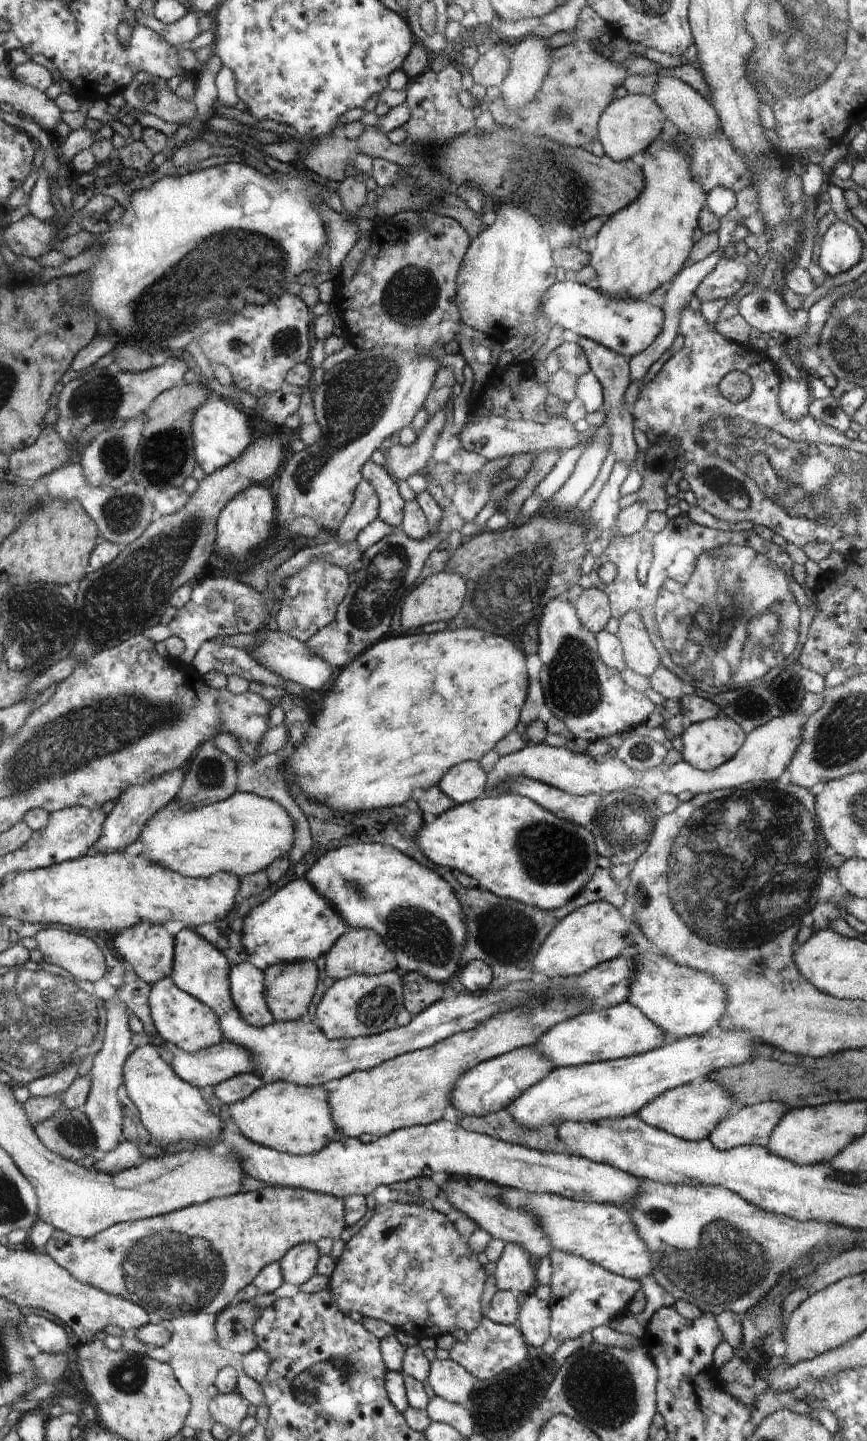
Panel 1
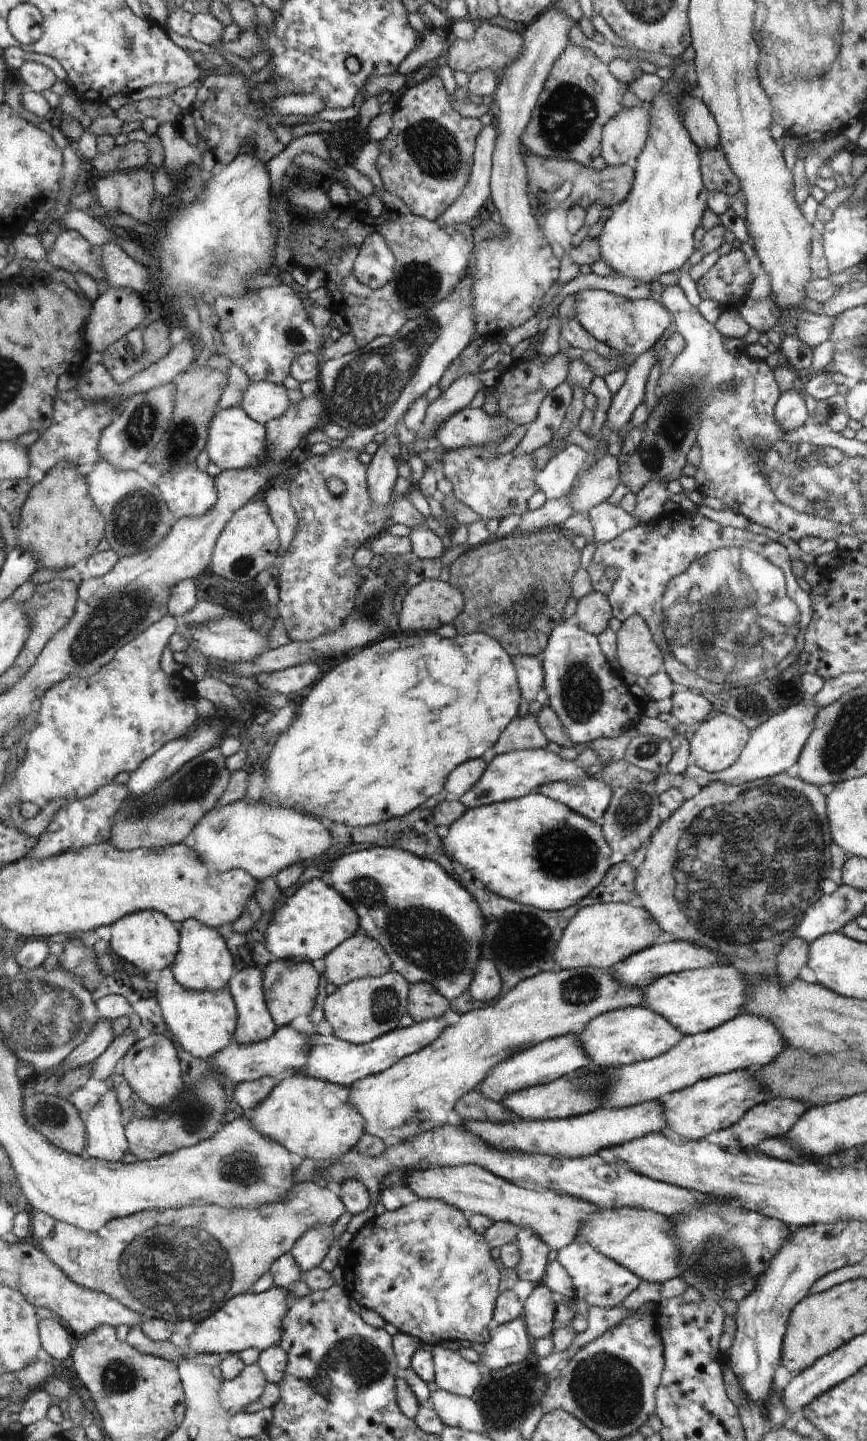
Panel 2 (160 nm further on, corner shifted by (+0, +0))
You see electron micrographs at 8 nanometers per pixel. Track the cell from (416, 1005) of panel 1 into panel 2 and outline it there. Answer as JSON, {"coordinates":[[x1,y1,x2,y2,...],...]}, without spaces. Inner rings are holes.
{"coordinates":[[410,983,409,1015,414,1023,428,1019,442,1019,450,1010,447,997,428,983]]}

